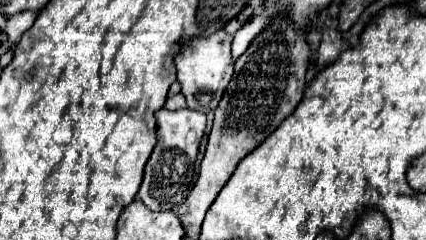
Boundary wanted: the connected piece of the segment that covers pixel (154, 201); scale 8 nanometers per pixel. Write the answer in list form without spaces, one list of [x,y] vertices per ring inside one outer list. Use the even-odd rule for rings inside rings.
[[[159,109],[157,117],[157,145],[145,165],[143,183],[137,191],[137,197],[151,211],[175,211],[189,195],[189,187],[195,175],[195,159],[199,151],[201,137],[205,133],[205,115],[193,109],[167,111]]]

